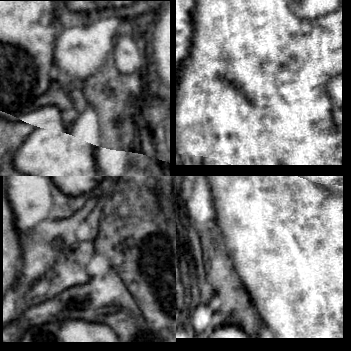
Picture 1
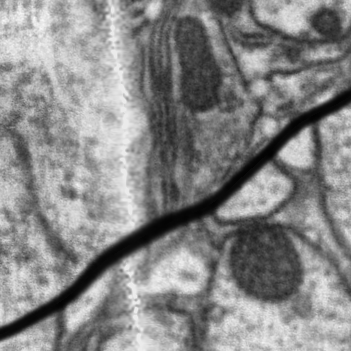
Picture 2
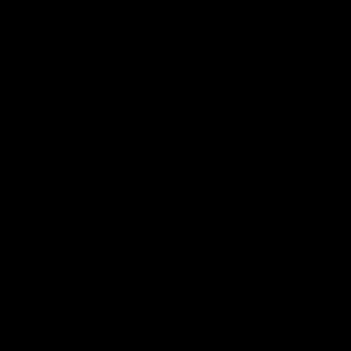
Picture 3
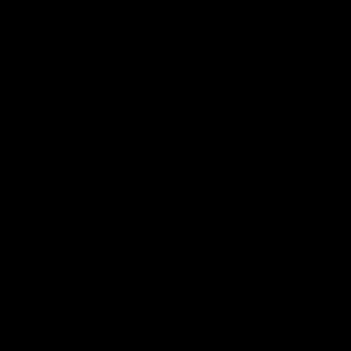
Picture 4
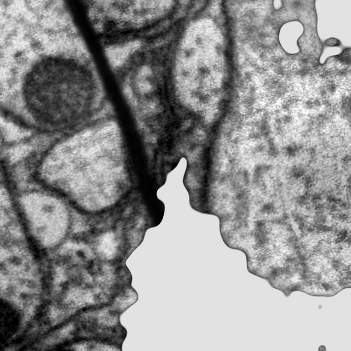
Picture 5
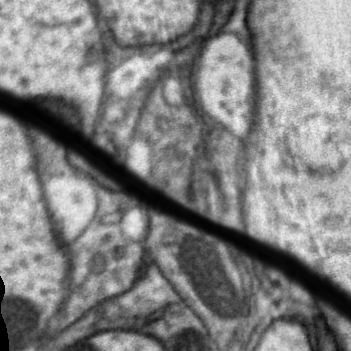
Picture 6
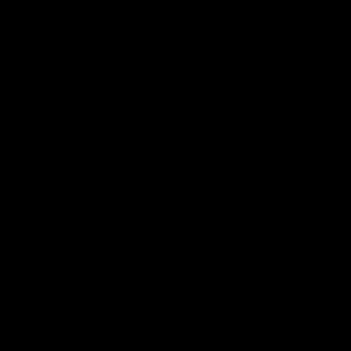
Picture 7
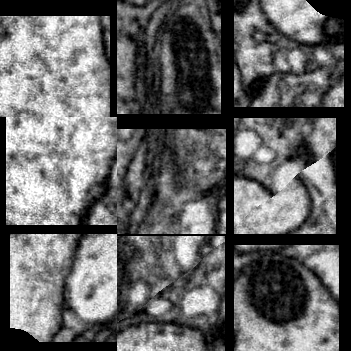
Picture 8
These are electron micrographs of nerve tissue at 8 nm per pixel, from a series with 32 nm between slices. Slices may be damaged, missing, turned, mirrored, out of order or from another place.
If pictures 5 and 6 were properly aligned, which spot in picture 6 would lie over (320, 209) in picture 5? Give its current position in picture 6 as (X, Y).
(344, 230)

